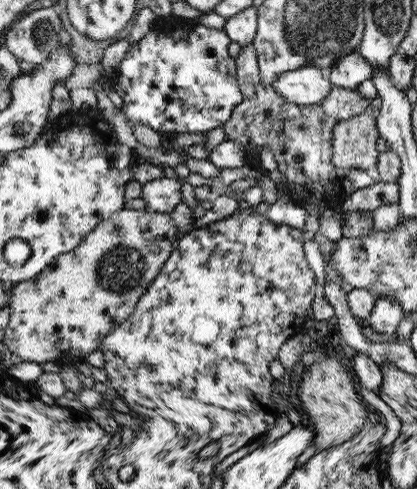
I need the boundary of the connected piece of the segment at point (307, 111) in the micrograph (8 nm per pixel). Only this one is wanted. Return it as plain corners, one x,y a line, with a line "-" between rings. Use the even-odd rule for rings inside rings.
258,84
253,97
242,101
233,117
223,125
226,138
242,145
247,165
260,169
261,175
267,174
260,165
260,154
265,148
270,149
278,173
284,175
290,186
296,184
297,201
307,211
303,237
308,241
313,241
320,230
321,211
330,207
334,199
339,199
332,182
342,174
332,164
336,123
336,119
328,115
320,104
298,106
280,98
271,86

